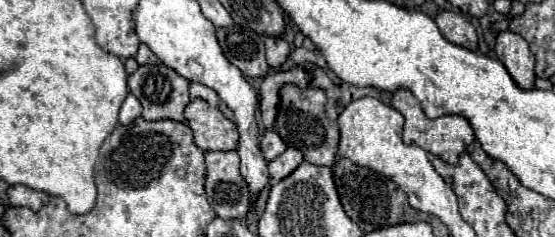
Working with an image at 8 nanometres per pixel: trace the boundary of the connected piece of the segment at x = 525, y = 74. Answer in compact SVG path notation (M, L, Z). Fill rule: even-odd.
M502 31L496 37L496 57L504 63L506 71L514 79L514 83L522 89L532 89L536 75L534 75L534 55L528 47L528 43L512 33L512 31Z

